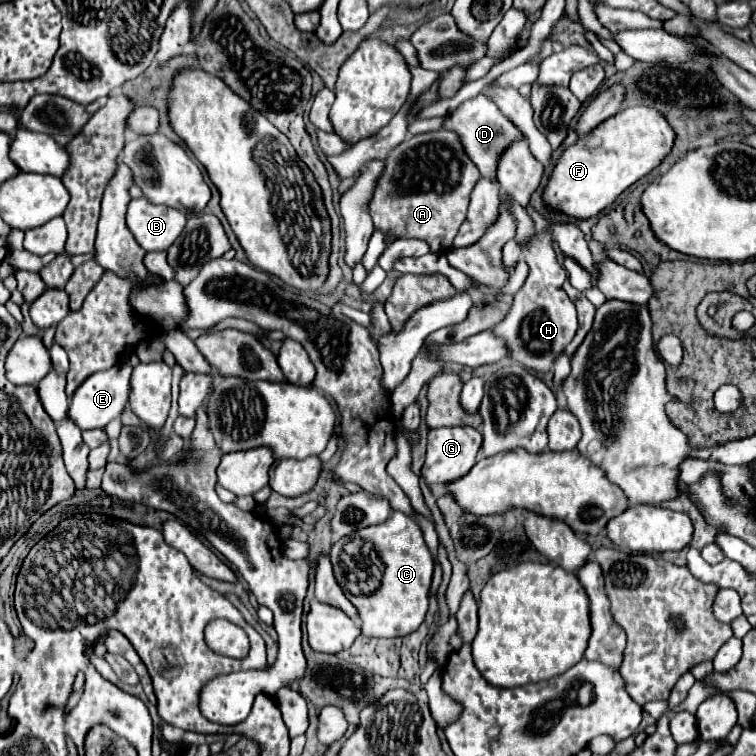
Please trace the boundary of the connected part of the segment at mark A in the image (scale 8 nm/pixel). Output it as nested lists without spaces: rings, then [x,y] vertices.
[[[431,131],[423,135],[415,135],[409,141],[403,141],[397,145],[387,161],[383,175],[377,179],[375,191],[369,199],[369,215],[373,219],[373,225],[377,231],[381,231],[387,237],[393,239],[421,239],[431,247],[431,253],[447,253],[453,245],[453,237],[457,235],[461,223],[465,221],[467,207],[469,207],[469,195],[479,181],[479,171],[475,163],[465,155],[459,137],[453,131]]]

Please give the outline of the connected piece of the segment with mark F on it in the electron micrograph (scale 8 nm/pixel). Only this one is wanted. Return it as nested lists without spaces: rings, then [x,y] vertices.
[[[651,107],[625,109],[563,151],[541,191],[547,209],[571,219],[589,219],[611,205],[629,185],[653,171],[673,147],[675,133],[663,115]]]

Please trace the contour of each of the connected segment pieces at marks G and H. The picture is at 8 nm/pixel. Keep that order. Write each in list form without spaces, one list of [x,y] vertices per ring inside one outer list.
[[[439,427],[429,429],[429,443],[427,443],[427,459],[421,469],[421,475],[427,485],[447,485],[471,471],[477,463],[477,453],[481,447],[481,433],[471,427]]]
[[[527,209],[527,213],[537,227],[537,235],[523,249],[523,257],[531,273],[521,291],[515,295],[509,313],[493,331],[507,341],[507,347],[511,349],[511,357],[515,361],[535,371],[551,371],[555,357],[565,351],[567,343],[571,343],[577,331],[577,313],[575,305],[563,291],[563,281],[567,279],[567,275],[557,263],[557,255],[551,247],[551,231],[547,231],[547,221],[533,209]]]

